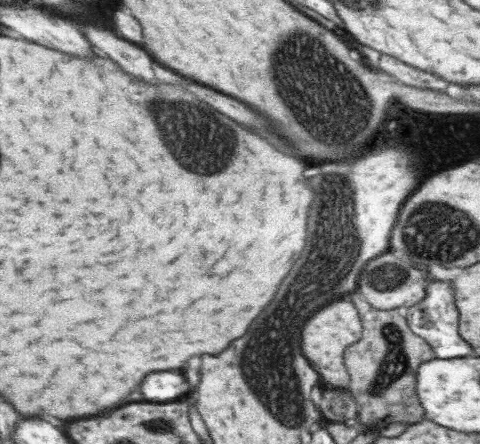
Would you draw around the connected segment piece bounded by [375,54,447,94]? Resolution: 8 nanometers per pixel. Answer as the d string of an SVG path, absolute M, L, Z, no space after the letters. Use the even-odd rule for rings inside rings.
M381 54L375 66L384 69L401 85L407 84L407 88L423 88L423 90L427 90L427 94L435 90L443 92L447 86L441 78L433 76L433 73L423 72L419 68L413 68L412 65L403 64L396 57Z

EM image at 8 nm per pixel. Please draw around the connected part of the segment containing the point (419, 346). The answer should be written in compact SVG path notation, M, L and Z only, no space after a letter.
M357 288L351 294L343 294L354 305L363 332L357 342L343 350L345 368L351 380L345 390L357 406L358 424L366 427L383 426L399 422L409 426L424 419L424 408L416 394L416 372L420 364L436 357L432 346L407 324L407 317L401 317L396 309L376 310Z

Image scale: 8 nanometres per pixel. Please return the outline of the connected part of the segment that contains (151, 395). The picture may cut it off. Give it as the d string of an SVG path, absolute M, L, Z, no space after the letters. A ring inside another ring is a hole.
M153 372L153 376L145 376L145 384L141 384L141 394L147 402L169 402L185 392L187 384L183 376L175 372Z

